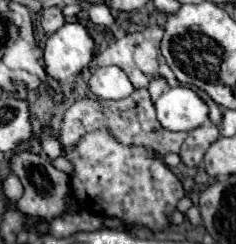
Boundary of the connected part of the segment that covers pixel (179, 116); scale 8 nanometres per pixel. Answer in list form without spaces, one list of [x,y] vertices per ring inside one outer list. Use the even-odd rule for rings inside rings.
[[[186,86],[168,88],[156,102],[158,122],[170,132],[190,132],[208,122],[208,106]]]

